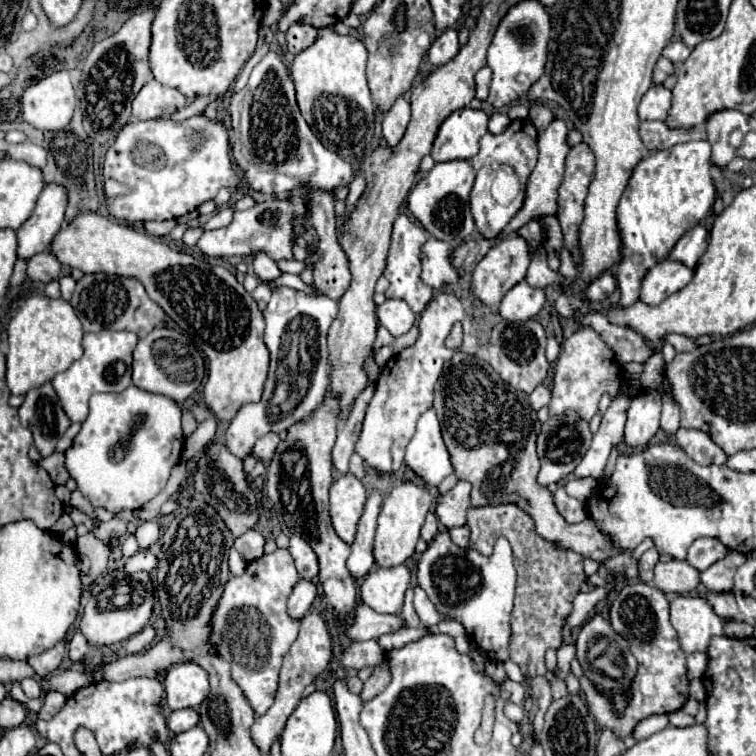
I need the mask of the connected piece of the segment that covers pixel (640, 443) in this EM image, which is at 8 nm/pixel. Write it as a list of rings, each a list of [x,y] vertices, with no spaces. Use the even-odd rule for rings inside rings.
[[[647,389],[631,401],[625,425],[625,443],[629,447],[647,447],[659,431],[661,395],[655,389]]]

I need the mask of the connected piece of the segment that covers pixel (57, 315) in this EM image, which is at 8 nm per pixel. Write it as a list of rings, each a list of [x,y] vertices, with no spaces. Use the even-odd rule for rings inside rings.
[[[29,295],[21,301],[17,311],[7,321],[9,351],[7,351],[7,387],[13,395],[25,395],[27,391],[51,381],[57,373],[67,371],[83,355],[81,337],[83,327],[73,307],[65,299],[51,299],[45,295]]]

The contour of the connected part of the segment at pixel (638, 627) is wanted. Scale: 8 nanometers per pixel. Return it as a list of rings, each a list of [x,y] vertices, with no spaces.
[[[645,581],[625,585],[611,605],[611,625],[615,633],[621,633],[627,639],[629,649],[639,663],[631,687],[623,693],[625,709],[619,711],[609,695],[605,691],[599,691],[595,683],[591,683],[591,679],[587,679],[585,675],[579,677],[579,681],[583,699],[599,729],[609,729],[619,735],[619,739],[625,739],[633,733],[639,721],[657,713],[673,713],[681,709],[689,697],[689,679],[685,669],[685,651],[681,649],[677,633],[669,623],[669,601],[657,587]]]

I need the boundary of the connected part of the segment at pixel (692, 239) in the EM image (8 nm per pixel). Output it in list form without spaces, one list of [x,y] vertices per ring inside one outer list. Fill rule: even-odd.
[[[695,225],[691,227],[691,231],[687,231],[687,235],[683,235],[677,245],[673,247],[673,251],[667,255],[669,259],[677,259],[683,261],[689,267],[695,267],[699,257],[705,253],[707,249],[707,239],[709,239],[709,231],[703,225]]]

